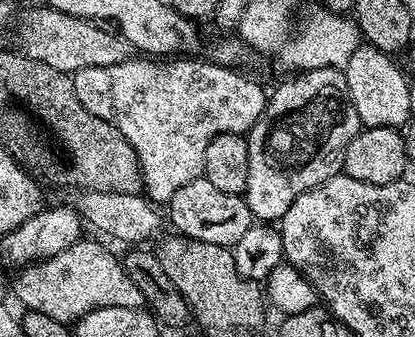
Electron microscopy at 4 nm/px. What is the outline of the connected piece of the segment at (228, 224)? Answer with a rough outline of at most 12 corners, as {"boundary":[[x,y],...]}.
{"boundary":[[203,176],[167,210],[178,235],[230,248],[255,224]]}

